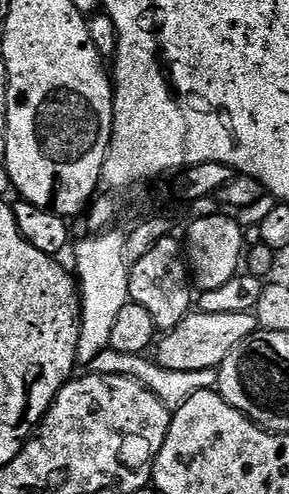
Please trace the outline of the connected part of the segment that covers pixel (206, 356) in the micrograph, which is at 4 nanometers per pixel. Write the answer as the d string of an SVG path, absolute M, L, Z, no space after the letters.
M195 310L187 315L176 329L165 332L156 343L156 362L164 369L173 371L213 371L222 366L223 361L251 333L259 330L257 314L244 313L204 313Z

